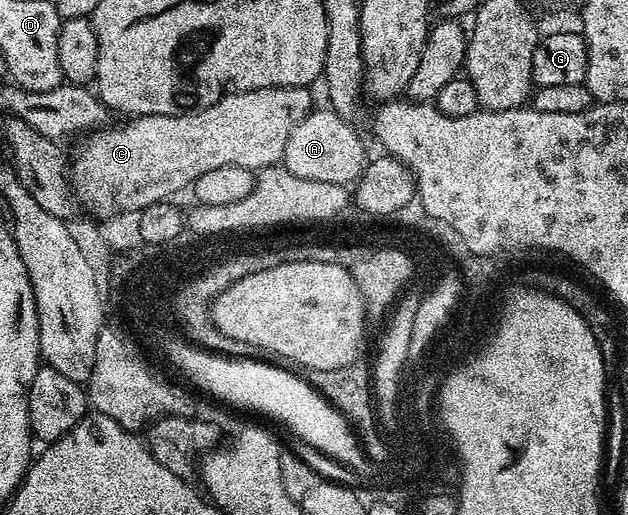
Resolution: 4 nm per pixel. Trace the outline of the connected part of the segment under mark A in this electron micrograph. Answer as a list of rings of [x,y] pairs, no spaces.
[[[327,107],[314,109],[299,124],[295,125],[295,130],[287,139],[287,146],[284,147],[281,160],[285,169],[301,179],[312,179],[316,182],[335,183],[336,185],[349,185],[356,182],[365,170],[369,155],[366,155],[358,133],[349,124],[351,123],[346,118]]]

